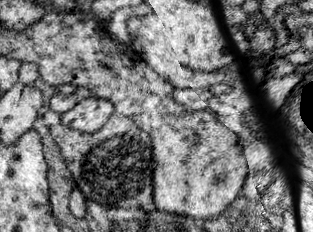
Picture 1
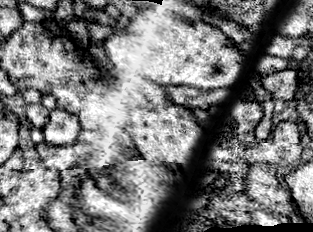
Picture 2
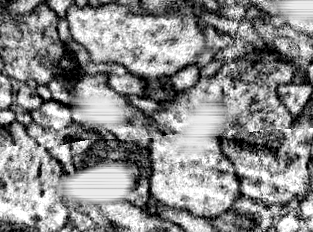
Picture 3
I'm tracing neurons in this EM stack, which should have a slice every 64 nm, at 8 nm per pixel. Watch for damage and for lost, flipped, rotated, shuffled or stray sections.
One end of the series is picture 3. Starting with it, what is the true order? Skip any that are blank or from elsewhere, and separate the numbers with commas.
3, 1, 2

